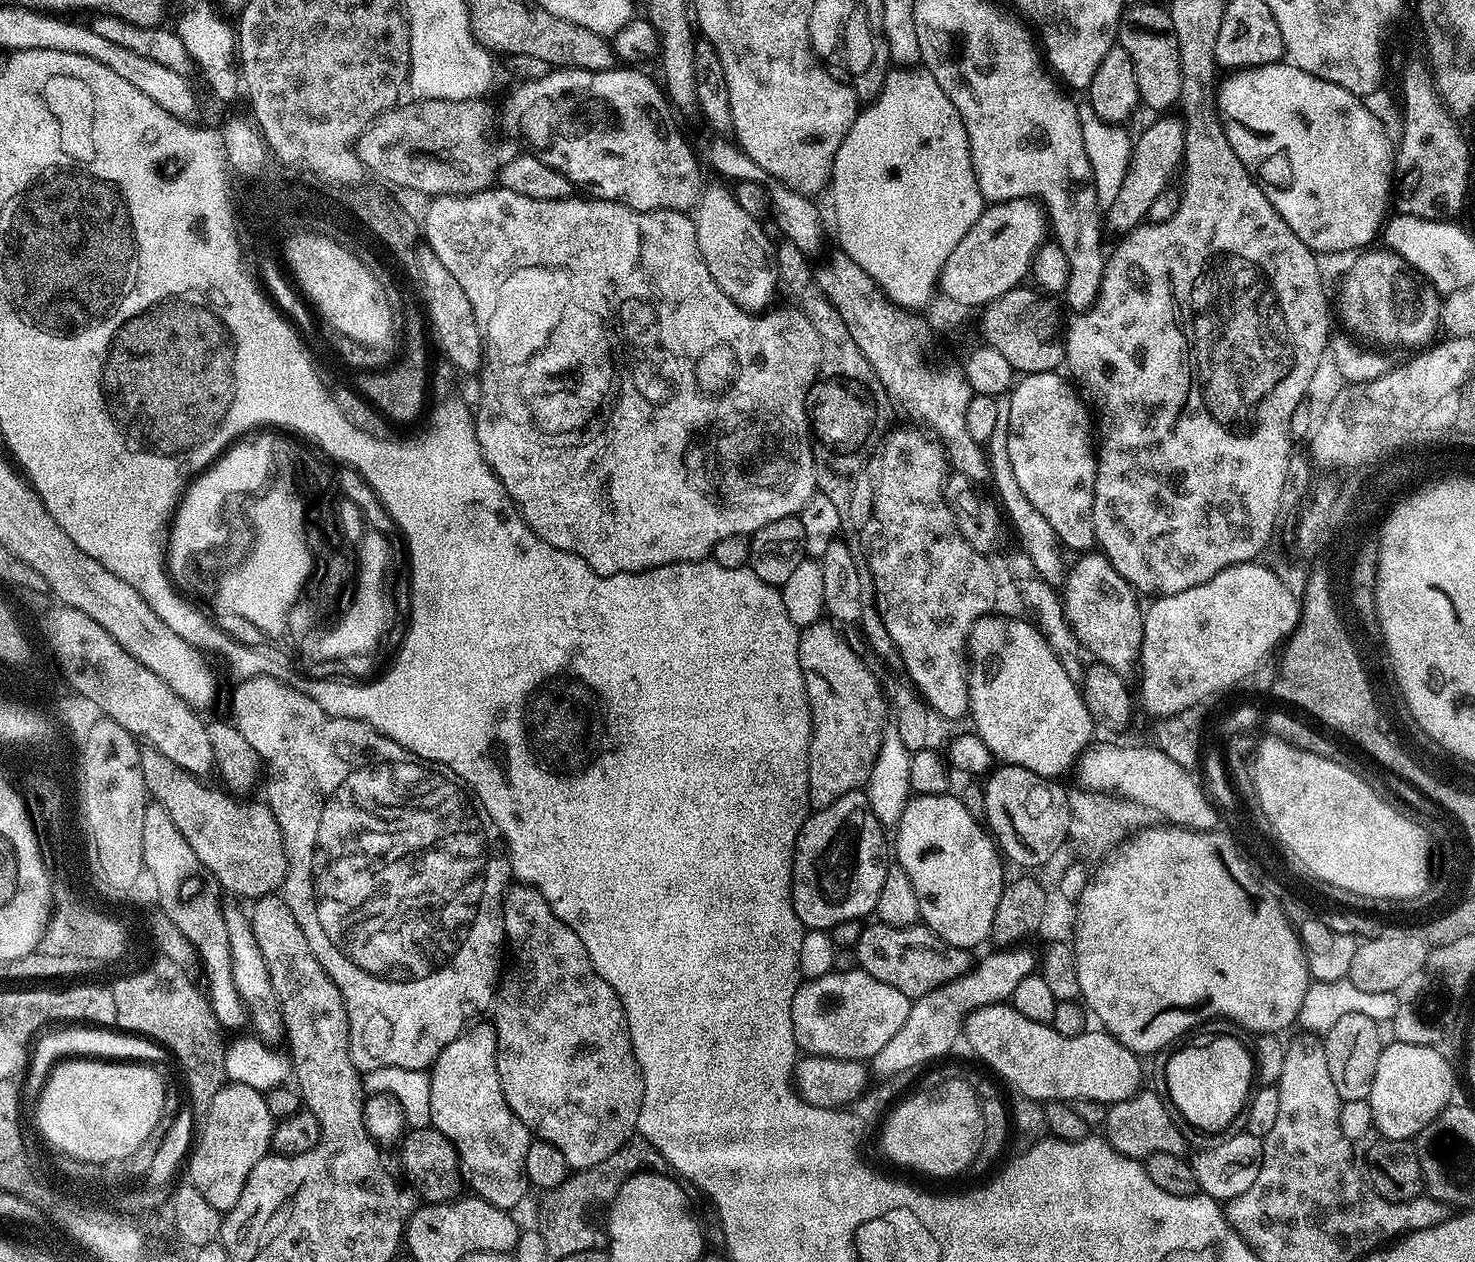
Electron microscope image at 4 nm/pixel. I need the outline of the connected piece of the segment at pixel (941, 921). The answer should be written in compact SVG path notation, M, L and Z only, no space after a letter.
M949 794L913 795L900 823L895 825L894 832L894 860L906 870L906 874L910 874L910 882L914 882L914 890L920 899L920 920L931 932L938 933L942 939L950 942L950 946L975 950L984 939L992 936L994 914L998 914L998 898L1002 898L1002 890L1006 883L1005 861L996 841L986 831L985 825L974 814L970 814L970 810L966 810L963 799Z

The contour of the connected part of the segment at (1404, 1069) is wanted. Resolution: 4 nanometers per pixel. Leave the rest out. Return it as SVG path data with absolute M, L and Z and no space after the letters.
M1395 1042L1381 1047L1378 1070L1374 1070L1374 1086L1367 1102L1372 1107L1375 1131L1380 1132L1383 1139L1411 1141L1439 1112L1449 1107L1456 1076L1451 1062L1440 1050L1436 1046L1427 1048Z

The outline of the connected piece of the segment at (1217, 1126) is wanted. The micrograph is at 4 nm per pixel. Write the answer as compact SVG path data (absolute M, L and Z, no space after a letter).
M1220 1036L1206 1044L1176 1050L1164 1066L1169 1103L1190 1125L1204 1132L1227 1131L1236 1116L1243 1113L1254 1084L1255 1059L1249 1047L1247 1050L1232 1036Z

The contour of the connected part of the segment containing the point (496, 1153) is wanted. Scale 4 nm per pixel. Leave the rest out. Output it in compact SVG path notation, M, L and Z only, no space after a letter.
M476 1022L461 1032L454 1042L450 1042L438 1054L430 1069L430 1114L431 1127L437 1128L444 1137L456 1147L460 1155L460 1174L465 1185L481 1200L490 1202L499 1208L516 1210L530 1192L528 1175L524 1172L526 1150L530 1143L528 1127L517 1118L514 1110L502 1094L502 1082L498 1078L496 1051L496 1030L491 1023Z

